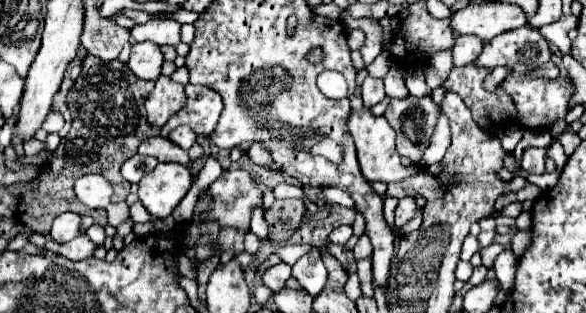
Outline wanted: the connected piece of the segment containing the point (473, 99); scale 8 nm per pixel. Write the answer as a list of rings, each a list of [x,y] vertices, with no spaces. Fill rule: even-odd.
[[[470,63],[464,67],[452,67],[448,79],[444,81],[444,87],[460,95],[466,107],[470,109],[472,117],[476,119],[498,117],[496,113],[518,113],[510,95],[502,91],[502,83],[494,91],[484,89],[484,81],[490,73],[492,69],[478,67],[476,63]]]

